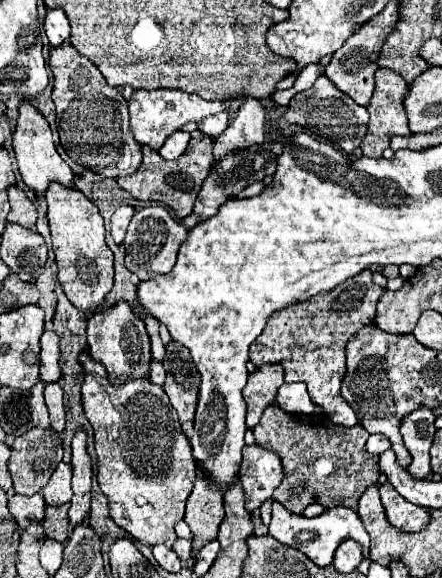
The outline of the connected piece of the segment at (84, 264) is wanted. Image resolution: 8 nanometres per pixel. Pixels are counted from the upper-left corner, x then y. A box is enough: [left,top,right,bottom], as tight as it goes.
[45,183,115,313]

